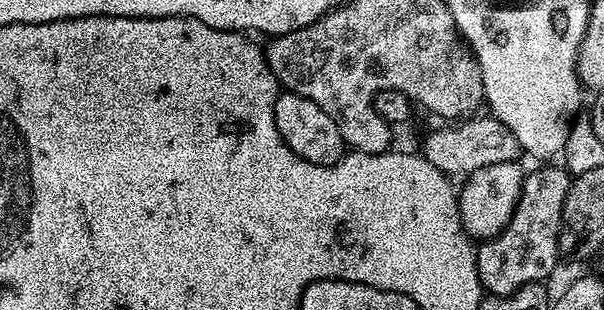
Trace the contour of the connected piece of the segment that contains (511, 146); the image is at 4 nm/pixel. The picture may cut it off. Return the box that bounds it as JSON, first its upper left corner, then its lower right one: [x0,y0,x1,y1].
[423,115,519,175]

